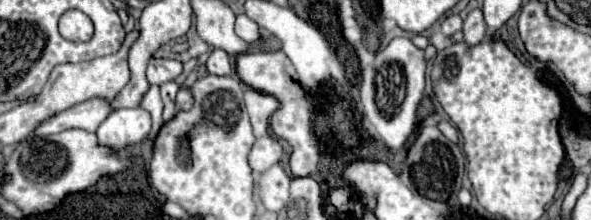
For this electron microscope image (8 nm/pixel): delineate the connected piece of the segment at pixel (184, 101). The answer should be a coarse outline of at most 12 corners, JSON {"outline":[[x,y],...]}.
{"outline":[[181,85],[175,109],[189,111],[195,103],[191,89]]}

